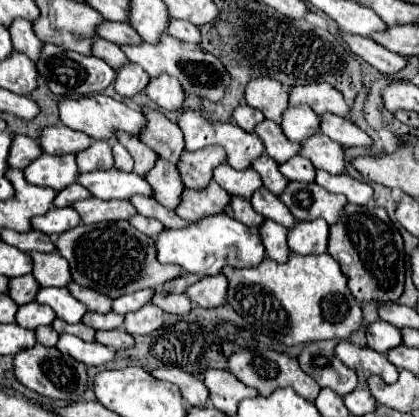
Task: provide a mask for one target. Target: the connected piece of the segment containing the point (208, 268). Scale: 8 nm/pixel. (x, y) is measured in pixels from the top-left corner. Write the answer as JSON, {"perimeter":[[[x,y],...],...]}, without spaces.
{"perimeter":[[[226,213],[214,215],[212,219],[204,219],[196,225],[188,225],[186,229],[164,229],[156,239],[156,251],[160,263],[180,265],[186,273],[196,273],[198,277],[218,275],[226,265],[256,267],[266,257],[258,229],[246,227],[236,219],[230,219]]]}

